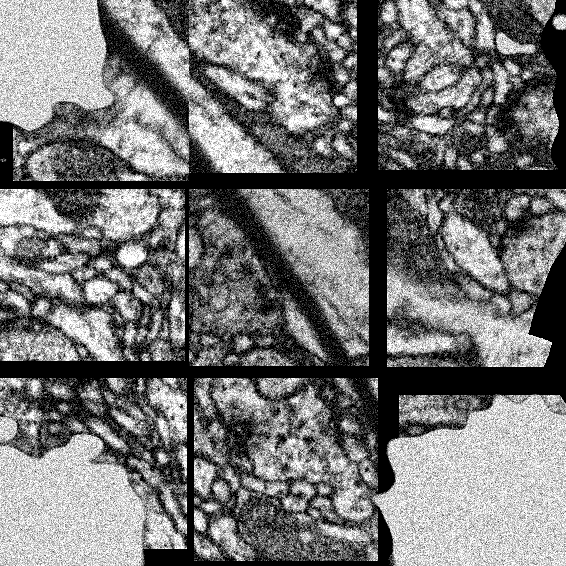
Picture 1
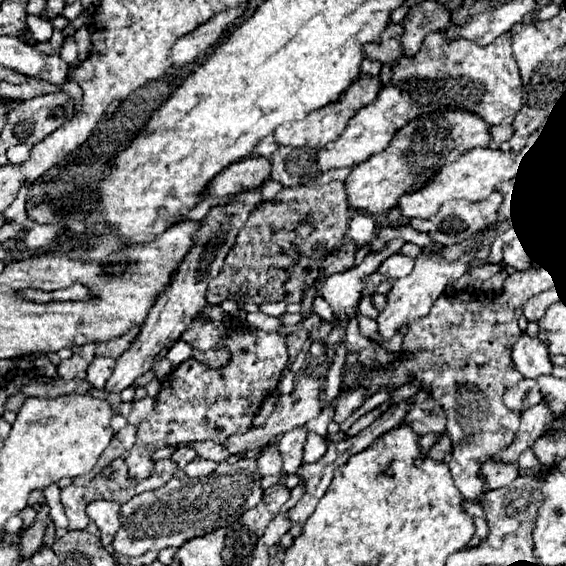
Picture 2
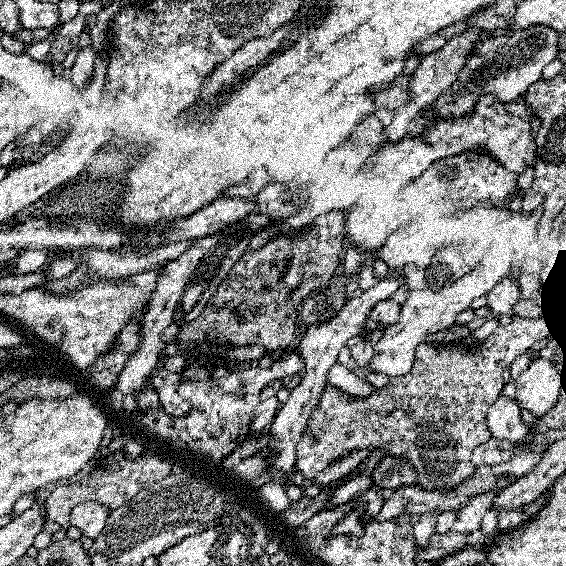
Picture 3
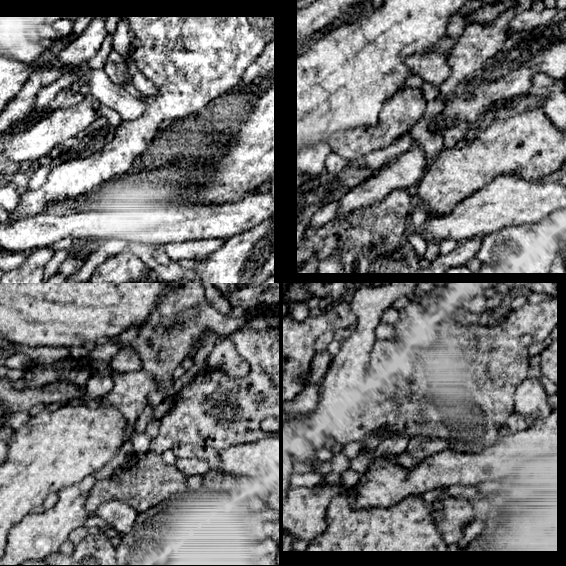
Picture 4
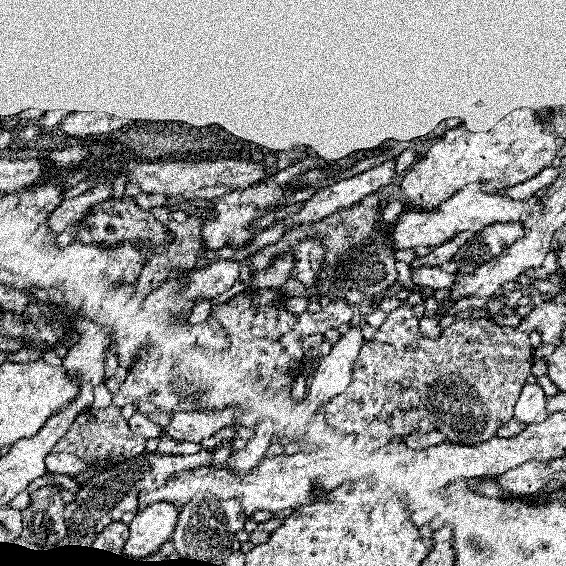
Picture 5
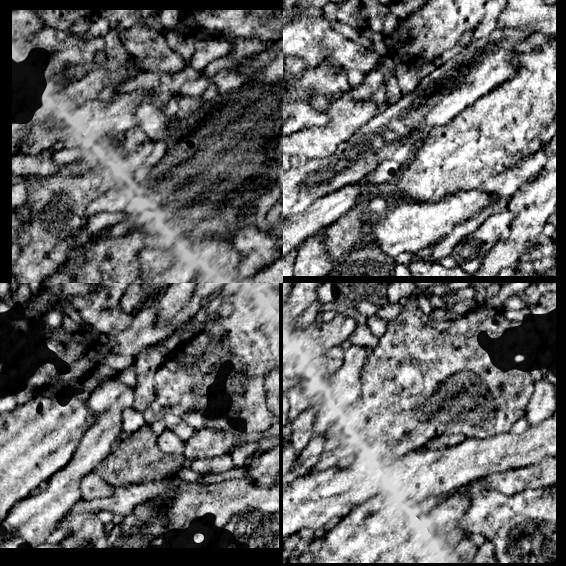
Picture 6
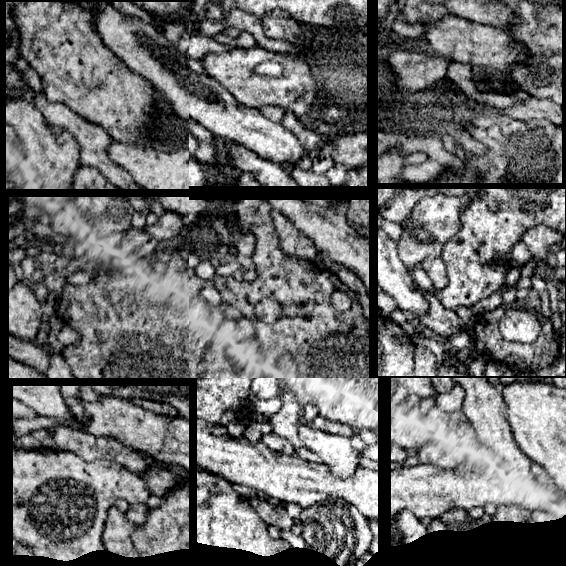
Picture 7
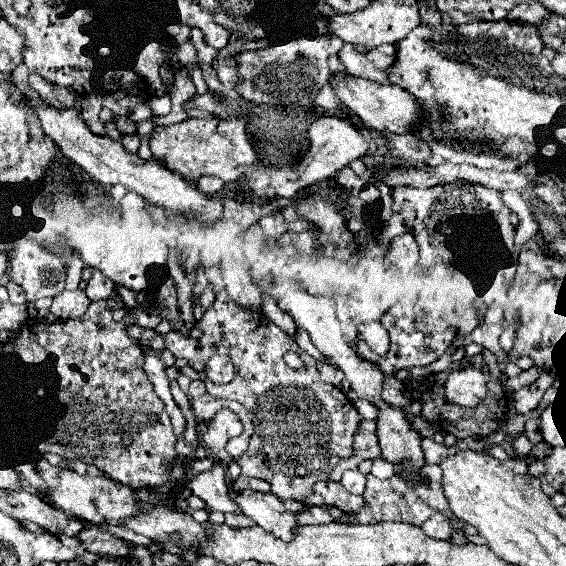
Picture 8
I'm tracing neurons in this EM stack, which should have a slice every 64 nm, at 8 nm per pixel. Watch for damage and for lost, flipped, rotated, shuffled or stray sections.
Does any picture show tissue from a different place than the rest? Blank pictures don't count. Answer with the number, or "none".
none

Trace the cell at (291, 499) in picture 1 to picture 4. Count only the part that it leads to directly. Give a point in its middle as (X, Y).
(219, 480)

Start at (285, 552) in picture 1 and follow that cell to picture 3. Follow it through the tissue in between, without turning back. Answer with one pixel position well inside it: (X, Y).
(157, 518)

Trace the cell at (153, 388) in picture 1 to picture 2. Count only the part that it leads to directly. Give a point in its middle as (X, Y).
(304, 403)

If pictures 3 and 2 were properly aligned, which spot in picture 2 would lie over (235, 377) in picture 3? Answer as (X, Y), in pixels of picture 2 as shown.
(263, 329)

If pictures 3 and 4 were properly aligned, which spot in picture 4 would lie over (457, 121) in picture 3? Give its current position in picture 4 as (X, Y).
(508, 90)

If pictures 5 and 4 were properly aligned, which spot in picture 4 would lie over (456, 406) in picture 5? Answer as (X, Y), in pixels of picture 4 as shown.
(452, 411)

